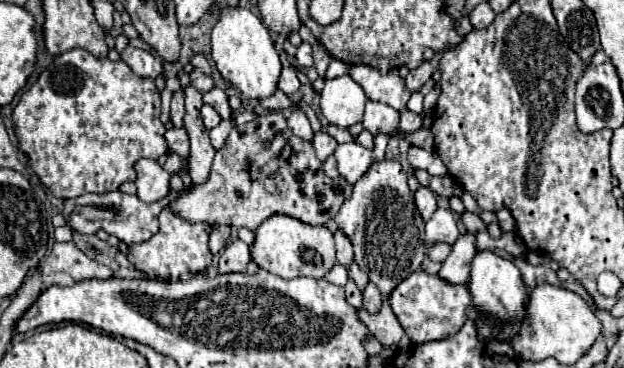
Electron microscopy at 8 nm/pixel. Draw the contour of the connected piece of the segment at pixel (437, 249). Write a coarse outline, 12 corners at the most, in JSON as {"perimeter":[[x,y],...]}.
{"perimeter":[[433,243],[427,255],[431,261],[445,261],[451,251],[447,243]]}

